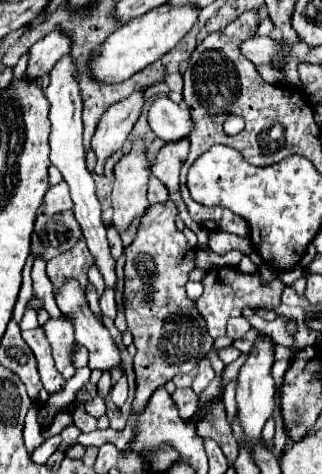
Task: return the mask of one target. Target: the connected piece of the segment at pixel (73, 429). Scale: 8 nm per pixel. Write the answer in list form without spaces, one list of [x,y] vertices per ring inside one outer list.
[[[69,424],[63,428],[63,432],[59,434],[61,436],[61,446],[57,448],[59,452],[67,452],[75,442],[77,442],[77,436],[81,434],[81,430],[75,426],[75,424]]]

